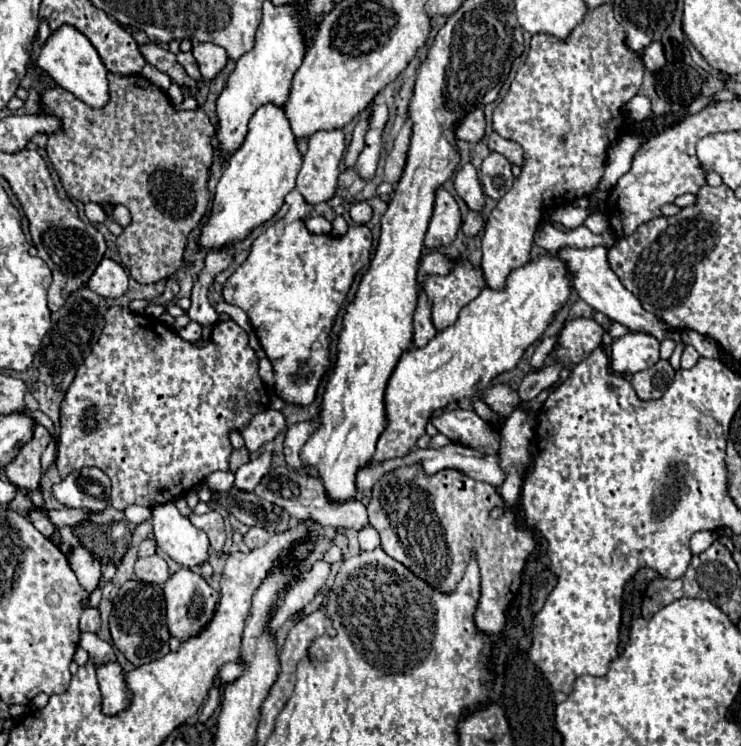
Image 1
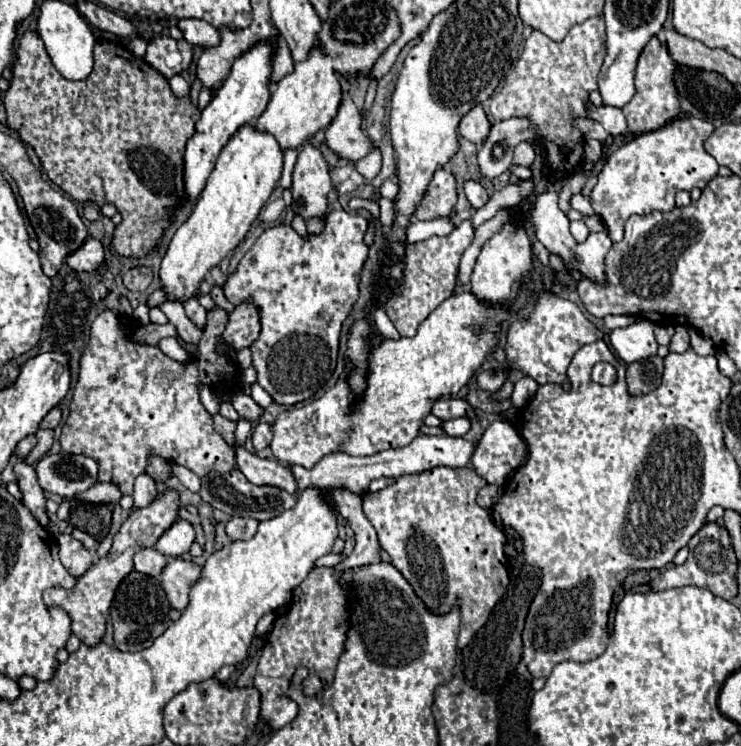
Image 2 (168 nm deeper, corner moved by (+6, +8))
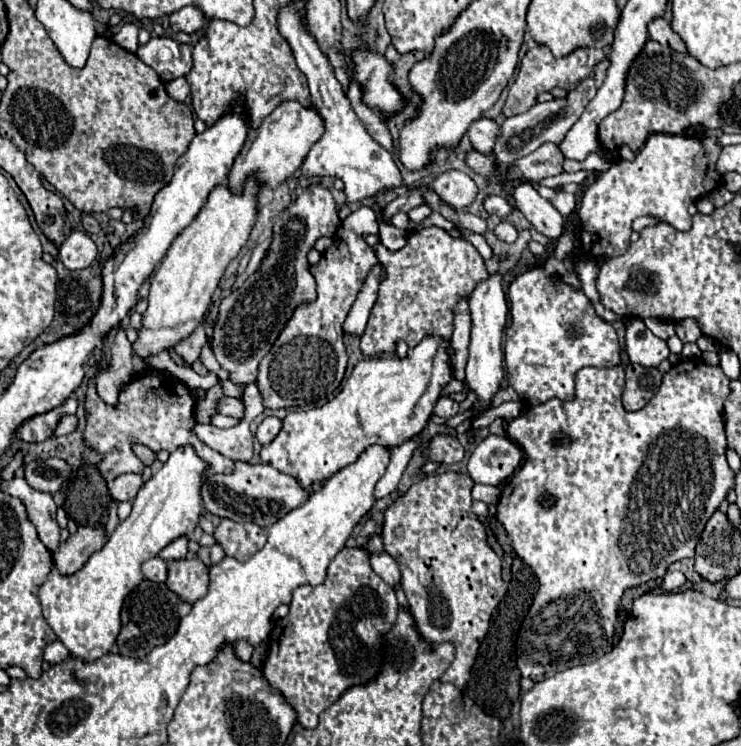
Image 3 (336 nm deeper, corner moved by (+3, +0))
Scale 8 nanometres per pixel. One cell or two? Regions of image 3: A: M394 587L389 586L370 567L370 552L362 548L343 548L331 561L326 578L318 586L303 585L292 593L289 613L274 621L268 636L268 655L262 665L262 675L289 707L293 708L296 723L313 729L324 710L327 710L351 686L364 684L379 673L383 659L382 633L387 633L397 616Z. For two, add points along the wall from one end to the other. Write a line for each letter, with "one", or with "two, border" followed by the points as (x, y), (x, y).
A: one

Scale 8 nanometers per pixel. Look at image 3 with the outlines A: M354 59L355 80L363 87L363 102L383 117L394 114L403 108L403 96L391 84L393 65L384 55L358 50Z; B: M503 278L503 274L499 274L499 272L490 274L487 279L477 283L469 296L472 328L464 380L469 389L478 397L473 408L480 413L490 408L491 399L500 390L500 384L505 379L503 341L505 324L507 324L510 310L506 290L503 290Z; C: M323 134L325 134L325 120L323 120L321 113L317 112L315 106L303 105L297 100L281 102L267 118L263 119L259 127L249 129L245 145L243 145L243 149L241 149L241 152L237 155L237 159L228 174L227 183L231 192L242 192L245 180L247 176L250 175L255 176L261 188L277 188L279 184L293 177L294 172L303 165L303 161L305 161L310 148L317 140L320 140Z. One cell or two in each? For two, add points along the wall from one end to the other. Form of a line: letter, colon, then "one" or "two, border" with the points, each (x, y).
A: one
B: one
C: one

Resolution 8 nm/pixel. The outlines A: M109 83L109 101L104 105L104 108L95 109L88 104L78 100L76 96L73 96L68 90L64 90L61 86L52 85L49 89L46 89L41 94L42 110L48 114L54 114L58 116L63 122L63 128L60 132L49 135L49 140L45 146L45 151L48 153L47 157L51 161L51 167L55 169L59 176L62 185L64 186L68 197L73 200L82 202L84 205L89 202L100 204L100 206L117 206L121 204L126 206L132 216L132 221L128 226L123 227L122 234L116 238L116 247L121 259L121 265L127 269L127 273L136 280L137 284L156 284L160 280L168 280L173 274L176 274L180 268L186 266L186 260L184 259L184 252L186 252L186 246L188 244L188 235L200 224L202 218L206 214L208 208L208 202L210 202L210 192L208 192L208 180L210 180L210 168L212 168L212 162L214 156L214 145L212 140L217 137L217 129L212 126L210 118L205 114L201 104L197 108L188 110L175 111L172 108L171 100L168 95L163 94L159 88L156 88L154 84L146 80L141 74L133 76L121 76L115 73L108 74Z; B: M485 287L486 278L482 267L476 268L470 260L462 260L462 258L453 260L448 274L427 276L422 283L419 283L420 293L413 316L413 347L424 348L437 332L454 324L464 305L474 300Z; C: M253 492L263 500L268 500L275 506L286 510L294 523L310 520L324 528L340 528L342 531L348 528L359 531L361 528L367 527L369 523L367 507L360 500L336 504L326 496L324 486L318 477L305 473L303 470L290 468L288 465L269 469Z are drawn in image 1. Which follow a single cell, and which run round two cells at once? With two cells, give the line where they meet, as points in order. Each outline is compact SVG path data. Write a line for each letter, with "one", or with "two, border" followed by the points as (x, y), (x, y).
A: one
B: two, border (420, 292), (426, 297), (430, 309), (431, 324), (437, 331)
C: one

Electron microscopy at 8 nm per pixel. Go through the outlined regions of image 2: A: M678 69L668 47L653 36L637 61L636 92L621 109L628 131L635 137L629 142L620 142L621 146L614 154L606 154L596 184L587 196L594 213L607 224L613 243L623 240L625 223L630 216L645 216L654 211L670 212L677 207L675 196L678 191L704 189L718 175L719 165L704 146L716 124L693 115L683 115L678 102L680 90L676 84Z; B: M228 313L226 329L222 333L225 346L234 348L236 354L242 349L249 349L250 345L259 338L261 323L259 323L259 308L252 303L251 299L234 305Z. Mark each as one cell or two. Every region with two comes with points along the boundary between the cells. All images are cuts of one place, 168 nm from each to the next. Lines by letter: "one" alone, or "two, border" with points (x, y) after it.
A: two, border (684, 115), (671, 119), (661, 127), (635, 135)
B: one

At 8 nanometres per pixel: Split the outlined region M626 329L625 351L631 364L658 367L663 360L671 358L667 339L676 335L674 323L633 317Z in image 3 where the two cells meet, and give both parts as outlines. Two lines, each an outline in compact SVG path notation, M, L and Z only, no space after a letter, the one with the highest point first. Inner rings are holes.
M633 317L626 329L625 351L631 364L658 367L663 360L671 358L667 341L654 336L644 319Z
M658 318L644 319L645 326L653 332L654 336L666 340L671 336L676 335L675 325L672 322L665 322L665 320L658 320Z

